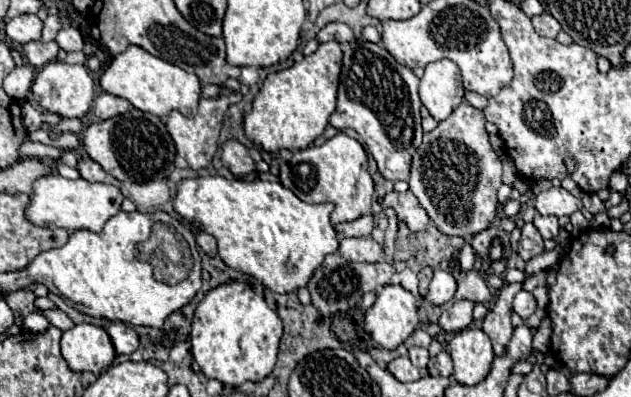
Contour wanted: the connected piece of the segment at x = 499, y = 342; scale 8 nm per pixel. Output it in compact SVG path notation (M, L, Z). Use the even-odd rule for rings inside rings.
M508 284L500 290L498 300L494 304L494 308L484 316L482 320L482 330L488 334L488 338L492 340L494 346L494 354L496 356L504 356L506 354L506 346L512 338L512 322L510 322L510 312L512 312L512 298L516 296L516 292L522 290L522 284Z

